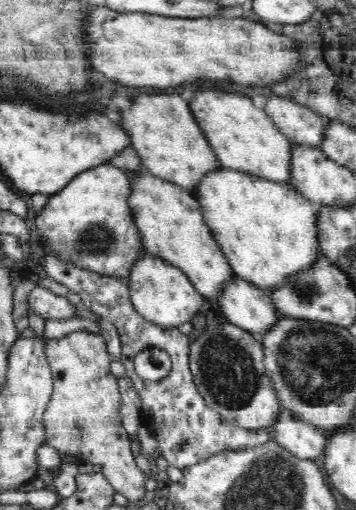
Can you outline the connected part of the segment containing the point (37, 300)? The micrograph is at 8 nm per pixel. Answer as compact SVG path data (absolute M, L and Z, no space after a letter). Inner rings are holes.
M36 285L32 290L27 305L36 315L42 319L70 319L77 317L75 311L78 306L72 305L72 302L65 297L53 294L46 287Z

